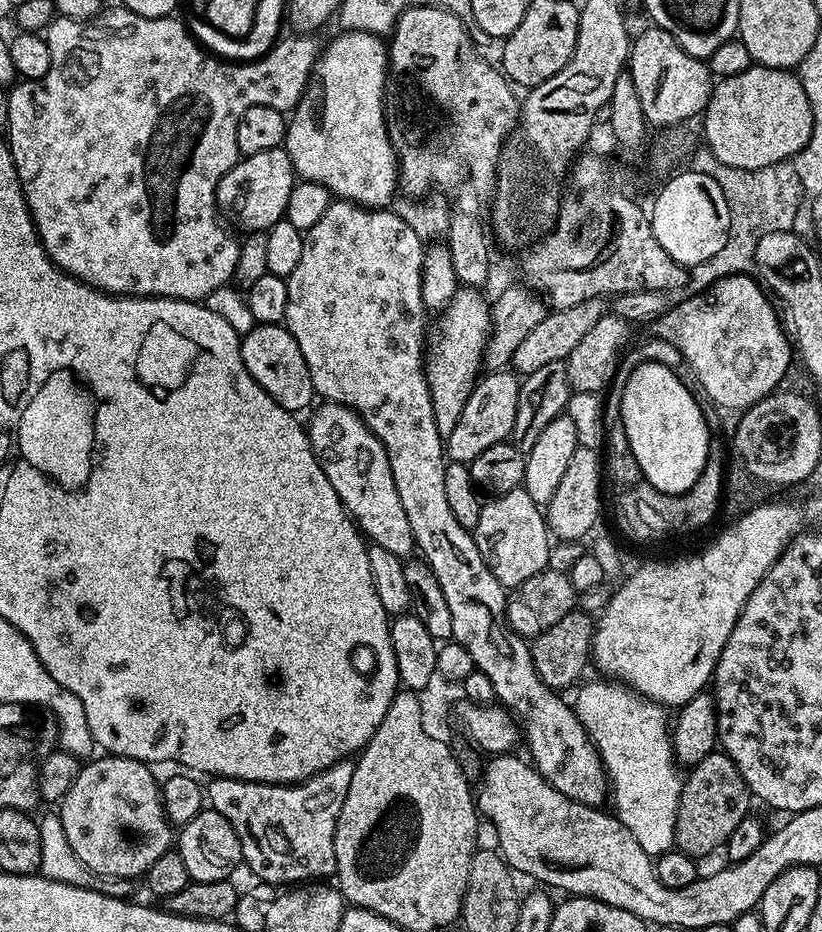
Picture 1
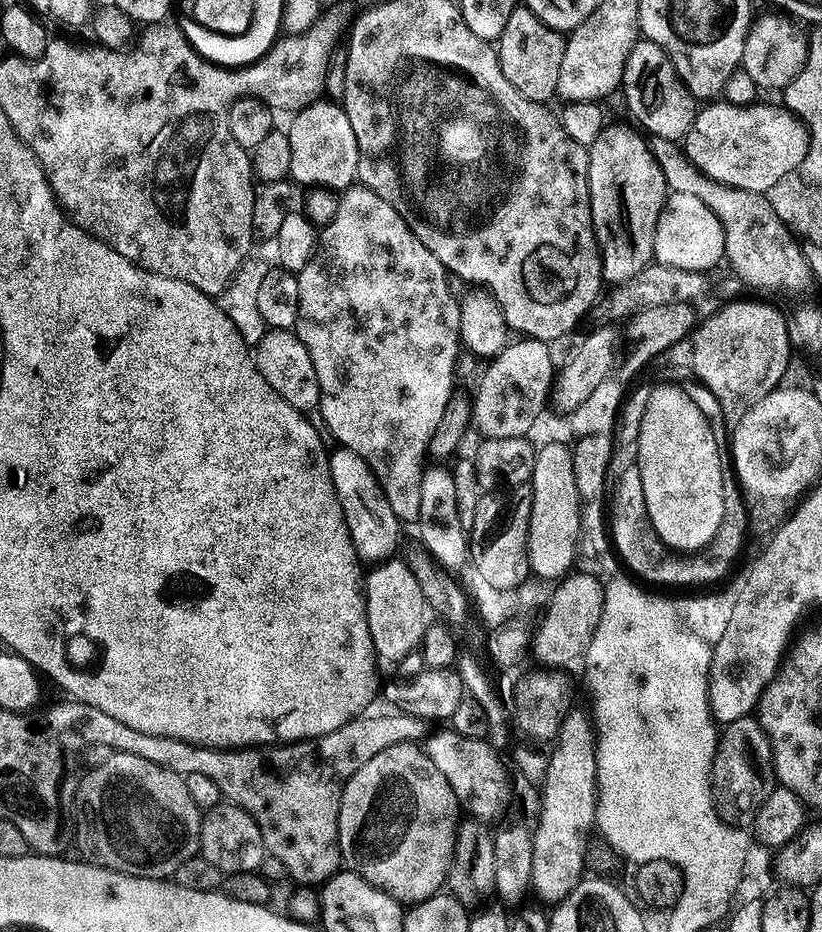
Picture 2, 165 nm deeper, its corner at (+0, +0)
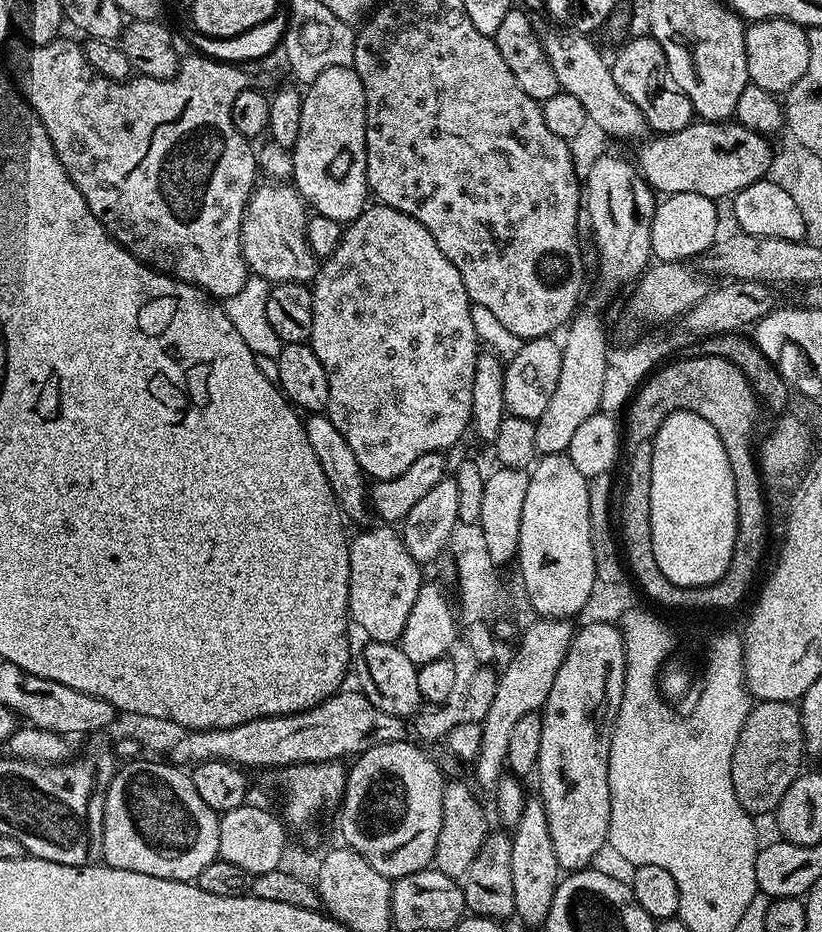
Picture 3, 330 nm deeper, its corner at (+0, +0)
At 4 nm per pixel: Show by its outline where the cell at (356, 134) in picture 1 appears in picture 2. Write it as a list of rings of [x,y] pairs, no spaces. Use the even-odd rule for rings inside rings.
[[[317,102],[291,117],[292,125],[286,128],[290,142],[290,176],[300,186],[343,190],[357,183],[360,151],[343,107],[339,103],[324,103]]]

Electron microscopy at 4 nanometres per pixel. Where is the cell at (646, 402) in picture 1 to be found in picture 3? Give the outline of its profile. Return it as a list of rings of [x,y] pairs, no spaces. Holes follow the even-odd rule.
[[[675,412],[664,419],[650,443],[650,530],[658,568],[680,588],[704,588],[718,582],[730,566],[738,526],[734,474],[730,474],[730,458],[726,458],[726,450],[722,450],[718,430],[714,430],[706,418],[698,418],[698,414]]]

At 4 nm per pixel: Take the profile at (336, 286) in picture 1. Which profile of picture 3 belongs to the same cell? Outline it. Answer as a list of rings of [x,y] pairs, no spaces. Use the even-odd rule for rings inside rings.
[[[376,202],[365,207],[362,213],[351,224],[341,231],[338,250],[330,254],[319,265],[316,279],[311,281],[312,305],[314,306],[314,326],[312,327],[311,346],[314,354],[318,354],[318,362],[322,362],[322,370],[326,370],[326,378],[330,386],[330,398],[326,415],[334,426],[338,426],[338,434],[346,438],[350,450],[354,450],[354,458],[358,458],[358,466],[365,477],[373,481],[389,480],[402,470],[407,470],[422,454],[449,450],[469,431],[472,424],[471,398],[473,397],[473,383],[475,364],[478,357],[478,341],[474,332],[473,319],[470,318],[473,303],[468,298],[468,291],[462,282],[462,274],[454,270],[454,262],[438,250],[438,242],[413,216],[402,214],[390,206]]]

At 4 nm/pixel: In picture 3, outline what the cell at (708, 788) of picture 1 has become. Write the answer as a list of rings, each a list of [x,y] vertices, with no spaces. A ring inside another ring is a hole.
[[[759,701],[749,712],[734,746],[732,781],[738,802],[756,818],[763,812],[775,813],[782,794],[800,775],[800,759],[805,756],[799,707],[792,702]]]

